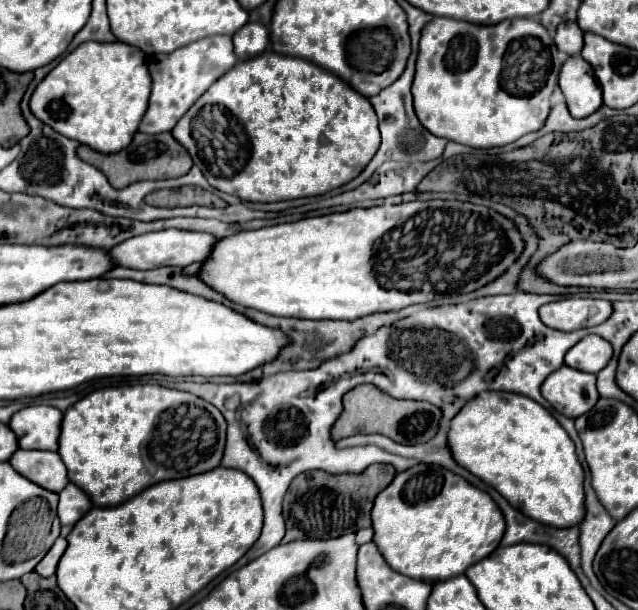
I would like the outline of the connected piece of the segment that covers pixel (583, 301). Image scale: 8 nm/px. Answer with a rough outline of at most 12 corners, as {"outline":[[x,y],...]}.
{"outline":[[562,298],[540,308],[554,330],[602,324],[608,300]]}

